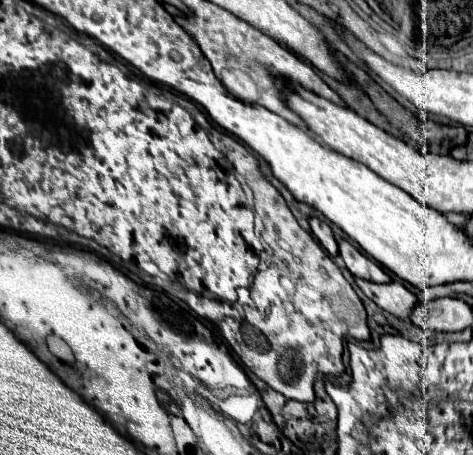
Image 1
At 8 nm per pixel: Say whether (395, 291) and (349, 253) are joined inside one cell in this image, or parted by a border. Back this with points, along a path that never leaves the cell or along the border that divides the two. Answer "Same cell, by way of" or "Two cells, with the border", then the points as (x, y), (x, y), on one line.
Two cells, with the border (353, 276), (361, 279), (366, 279), (367, 281), (374, 281), (375, 283), (390, 283), (392, 281)

